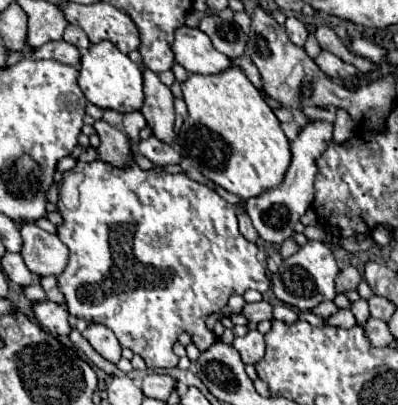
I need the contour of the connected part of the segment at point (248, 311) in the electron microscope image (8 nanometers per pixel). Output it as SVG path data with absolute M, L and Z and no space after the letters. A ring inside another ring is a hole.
M259 301L259 303L245 303L243 307L243 317L249 321L265 321L265 319L273 319L273 313L271 313L271 305L267 301Z

